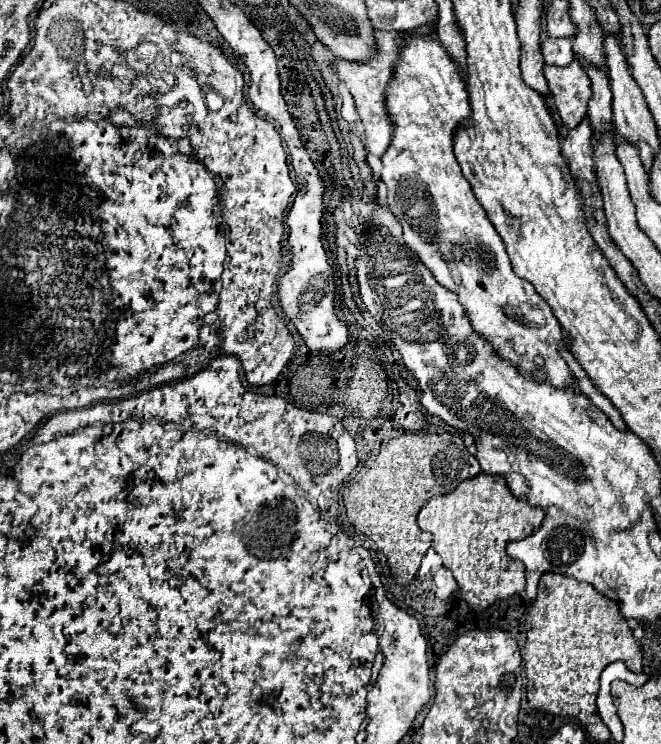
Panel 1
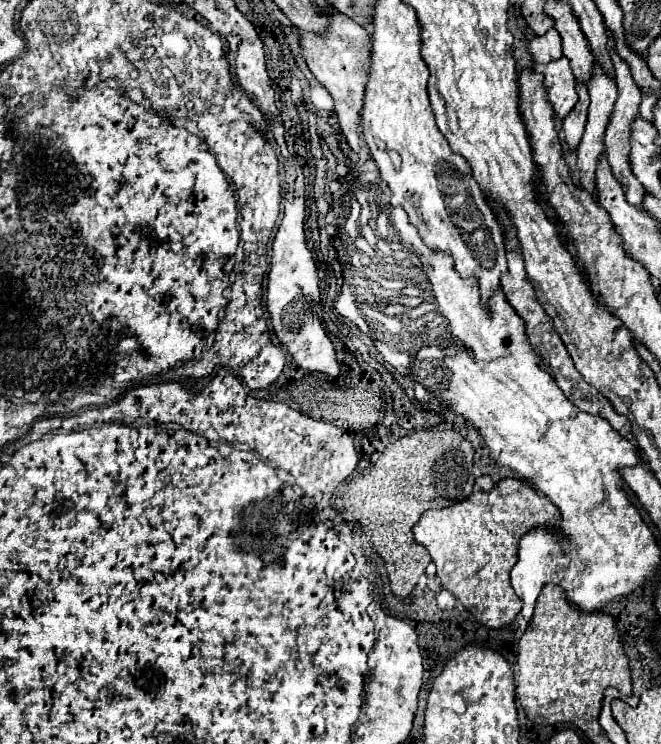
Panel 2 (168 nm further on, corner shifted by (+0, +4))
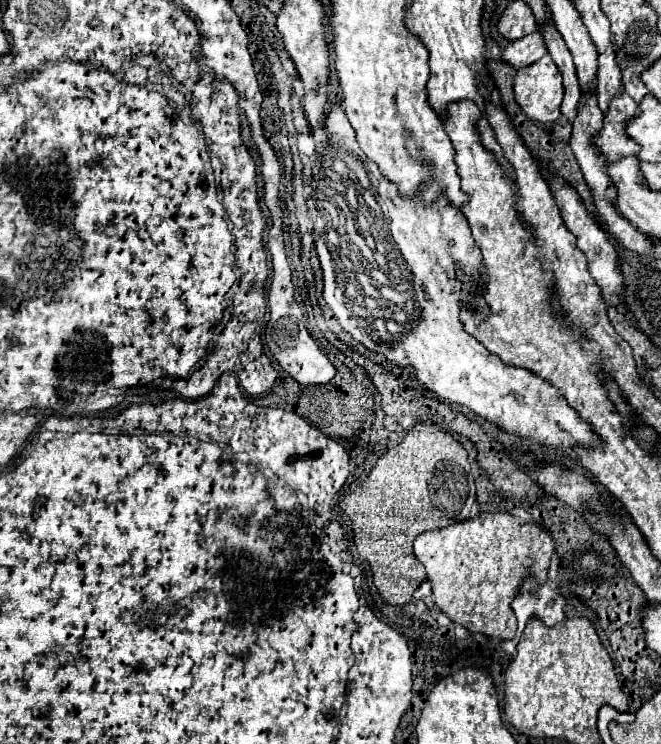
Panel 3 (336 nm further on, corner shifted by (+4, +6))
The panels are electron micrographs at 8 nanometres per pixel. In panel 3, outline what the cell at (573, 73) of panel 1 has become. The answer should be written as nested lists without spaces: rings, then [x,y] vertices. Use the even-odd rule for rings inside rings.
[[[550,56],[520,68],[514,80],[514,96],[530,120],[550,124],[560,116],[564,86],[560,70]]]

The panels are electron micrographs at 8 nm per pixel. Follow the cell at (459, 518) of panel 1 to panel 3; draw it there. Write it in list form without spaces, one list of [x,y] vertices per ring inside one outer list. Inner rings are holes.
[[[482,512],[472,520],[450,524],[436,532],[424,532],[414,540],[414,554],[424,564],[436,604],[450,620],[462,624],[464,628],[496,638],[512,638],[516,632],[516,616],[510,608],[518,586],[528,574],[534,574],[542,582],[548,574],[552,554],[556,552],[556,540],[550,536],[548,528],[538,522],[522,522],[514,514],[494,514]]]

